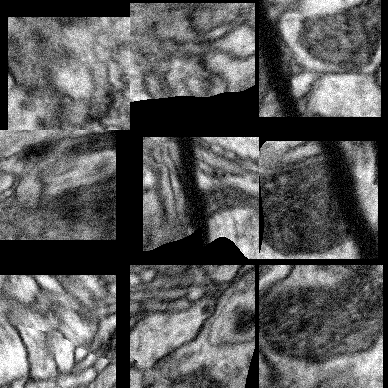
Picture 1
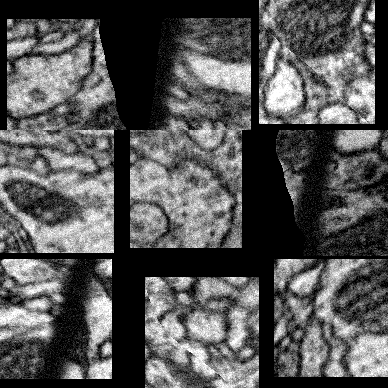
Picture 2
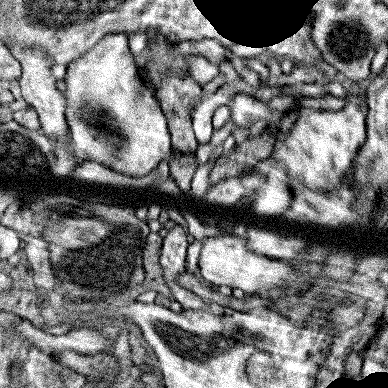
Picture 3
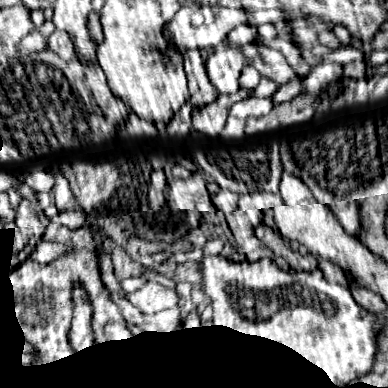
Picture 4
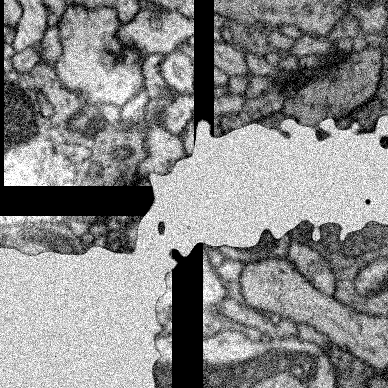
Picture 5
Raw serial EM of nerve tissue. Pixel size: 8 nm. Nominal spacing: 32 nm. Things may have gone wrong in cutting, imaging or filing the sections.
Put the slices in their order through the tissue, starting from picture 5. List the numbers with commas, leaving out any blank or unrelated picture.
5, 4, 1, 3, 2

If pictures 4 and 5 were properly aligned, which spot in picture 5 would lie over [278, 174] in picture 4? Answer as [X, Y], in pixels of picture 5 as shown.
[286, 242]

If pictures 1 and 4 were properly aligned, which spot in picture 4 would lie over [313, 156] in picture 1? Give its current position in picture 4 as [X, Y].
[33, 52]

